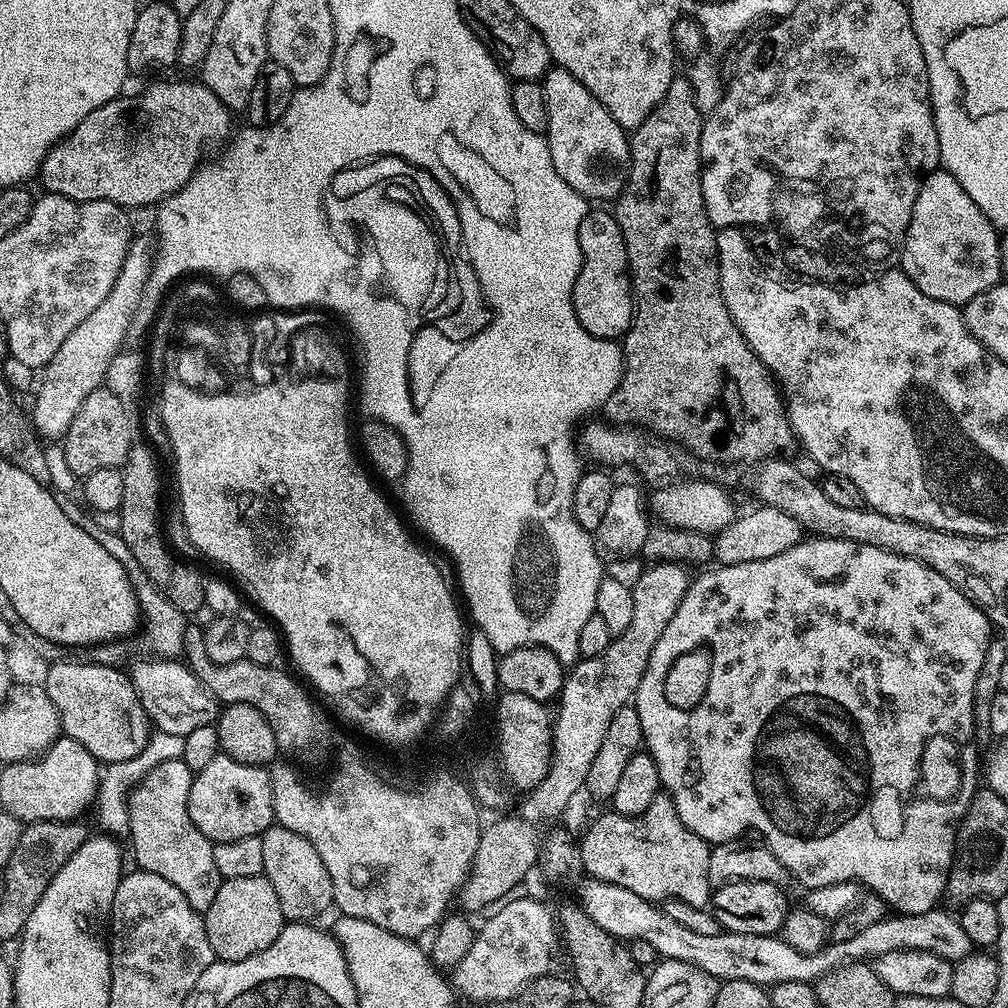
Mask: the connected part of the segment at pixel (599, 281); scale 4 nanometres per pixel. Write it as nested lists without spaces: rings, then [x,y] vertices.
[[[596,206],[580,219],[578,242],[584,261],[572,287],[572,305],[578,322],[590,334],[603,340],[619,341],[632,324],[634,297],[628,270],[628,255],[615,215]]]

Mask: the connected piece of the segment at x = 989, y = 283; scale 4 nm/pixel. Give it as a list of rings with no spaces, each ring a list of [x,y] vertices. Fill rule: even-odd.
[[[937,170],[928,173],[920,183],[918,198],[914,202],[912,217],[908,223],[908,230],[904,234],[900,252],[899,267],[930,298],[938,298],[938,302],[963,306],[978,294],[990,290],[995,284],[1001,283],[1000,271],[1000,236],[996,225],[974,206],[974,198],[958,186],[958,178],[954,174]]]

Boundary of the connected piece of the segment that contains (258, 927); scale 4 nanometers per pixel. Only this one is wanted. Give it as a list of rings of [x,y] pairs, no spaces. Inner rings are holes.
[[[264,875],[254,878],[221,879],[218,895],[210,902],[210,910],[203,914],[206,938],[214,950],[217,961],[242,962],[254,954],[262,954],[278,938],[286,923],[278,894]]]

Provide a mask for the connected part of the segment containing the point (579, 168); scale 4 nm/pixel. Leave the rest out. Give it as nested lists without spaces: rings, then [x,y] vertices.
[[[559,66],[549,68],[542,83],[548,111],[546,139],[550,158],[554,162],[554,170],[558,170],[566,186],[570,186],[585,200],[589,202],[615,201],[628,185],[628,173],[632,170],[632,145],[629,133],[609,114],[606,106],[602,106],[602,102],[598,102],[598,98],[594,98],[594,94],[590,94],[590,90],[586,90],[586,86],[582,86],[582,82],[578,82],[578,78],[574,78],[574,74],[570,74],[565,68]]]

